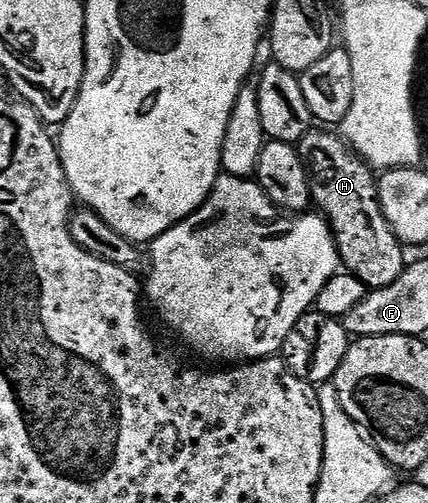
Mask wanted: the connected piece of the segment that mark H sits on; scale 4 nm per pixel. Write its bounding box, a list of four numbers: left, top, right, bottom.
[299,128,407,290]

